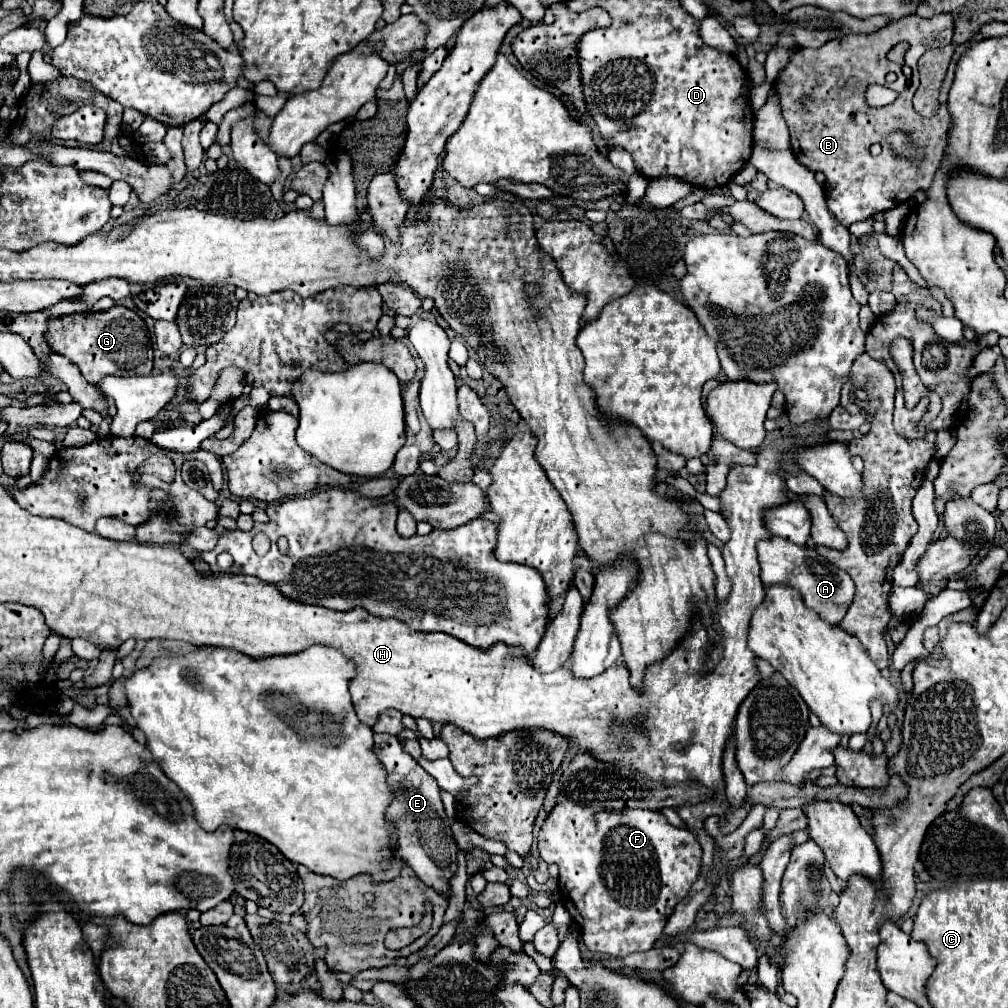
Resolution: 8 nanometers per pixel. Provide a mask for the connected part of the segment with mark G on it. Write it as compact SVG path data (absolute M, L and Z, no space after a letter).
M114 306L108 312L54 318L48 322L48 344L52 350L70 358L80 368L86 382L94 386L98 386L104 376L146 376L154 362L146 322L124 306Z

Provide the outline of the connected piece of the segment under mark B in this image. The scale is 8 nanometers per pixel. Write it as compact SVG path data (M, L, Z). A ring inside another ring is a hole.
M936 14L932 18L920 18L920 16L904 16L896 22L890 22L884 30L878 30L876 34L850 34L850 36L844 36L844 38L836 38L834 42L826 42L822 48L818 50L810 50L810 48L798 48L792 52L792 58L790 62L786 64L786 68L780 72L778 80L776 80L776 94L780 94L780 106L782 106L782 114L784 114L784 120L788 122L788 128L790 128L790 146L794 150L794 156L798 158L798 162L802 162L806 168L810 170L822 170L826 174L826 184L824 184L824 190L826 190L826 202L828 202L828 208L830 212L834 214L834 218L844 226L848 228L850 224L854 222L860 222L864 218L870 218L872 214L876 212L884 212L884 210L890 210L902 202L908 202L918 190L926 190L930 188L932 184L932 178L942 162L942 156L944 156L944 148L946 148L946 130L950 126L950 114L948 114L948 108L946 108L946 96L948 96L948 90L950 90L950 84L952 84L952 78L954 78L954 64L950 64L948 68L948 74L942 82L942 88L940 88L940 110L936 112L936 116L932 118L922 118L916 114L916 110L912 108L912 96L918 88L918 72L916 72L916 62L920 58L920 54L926 52L926 48L938 48L938 46L948 46L952 42L952 34L954 34L954 18L952 14ZM900 42L908 42L912 50L906 50L904 58L906 58L906 64L912 68L912 84L906 86L906 78L900 70L900 66L896 66L894 62L890 62L886 58L886 54ZM844 66L848 66L848 74L852 78L852 94L846 94L848 90L848 84L846 84L846 70ZM888 72L896 72L898 74L898 80L896 84L892 84L892 90L898 92L898 100L892 104L892 106L886 106L886 108L870 108L866 106L864 102L864 90L868 84L872 82L886 82L886 74ZM826 74L834 74L834 76L828 76L828 80L838 80L836 74L840 74L840 100L838 98L828 98L826 94L826 88L824 92L820 92L820 86L824 86L826 82ZM892 130L916 130L916 160L910 160L910 158L904 158L900 154L894 154L890 150L890 144L888 144L888 134ZM872 144L880 144L882 146L882 154L878 156L872 156L870 154L870 146Z

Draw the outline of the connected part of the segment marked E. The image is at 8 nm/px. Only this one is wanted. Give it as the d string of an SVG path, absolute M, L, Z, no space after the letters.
M376 734L374 752L388 772L388 784L394 790L394 800L388 808L388 820L398 830L398 854L416 872L416 876L436 892L452 896L450 878L458 868L458 848L452 838L450 822L446 818L438 782L402 748L396 736Z

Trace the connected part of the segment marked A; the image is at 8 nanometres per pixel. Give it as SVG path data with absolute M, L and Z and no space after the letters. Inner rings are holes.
M772 536L758 544L758 560L762 568L760 578L766 588L772 584L786 584L800 590L806 606L816 610L820 618L830 624L838 624L846 616L854 598L854 582L842 568L836 568L826 558L818 556L812 546L798 546L780 536Z

